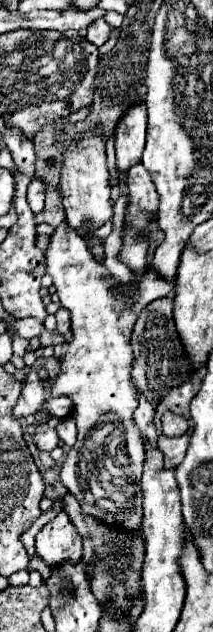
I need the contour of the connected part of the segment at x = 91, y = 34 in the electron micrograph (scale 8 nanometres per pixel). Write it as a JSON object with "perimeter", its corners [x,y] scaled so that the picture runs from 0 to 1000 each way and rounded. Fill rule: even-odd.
{"perimeter":[[[451,30],[413,46],[404,46],[404,62],[423,68],[441,68],[451,74],[488,71],[507,62],[516,62],[516,52],[526,52],[526,43],[488,33],[488,30]]]}

